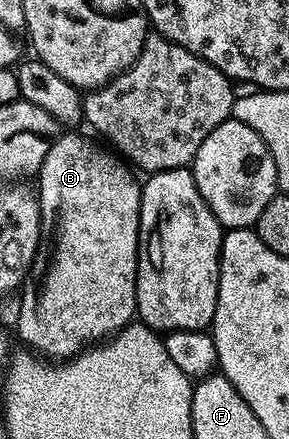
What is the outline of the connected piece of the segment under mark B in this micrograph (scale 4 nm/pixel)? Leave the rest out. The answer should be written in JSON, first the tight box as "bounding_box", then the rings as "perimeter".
{"bounding_box":[17,131,141,359],"perimeter":[[[65,131],[58,136],[51,151],[47,151],[47,159],[43,159],[41,170],[35,175],[37,202],[41,212],[41,244],[37,251],[37,258],[33,260],[33,266],[29,268],[27,280],[19,290],[21,306],[17,309],[17,333],[25,344],[22,346],[28,347],[32,352],[46,359],[75,357],[85,349],[104,342],[130,324],[137,311],[137,248],[139,247],[139,219],[141,218],[141,185],[133,178],[134,170],[116,152],[110,151],[92,136],[84,137],[83,134],[77,132],[81,131]]]}

